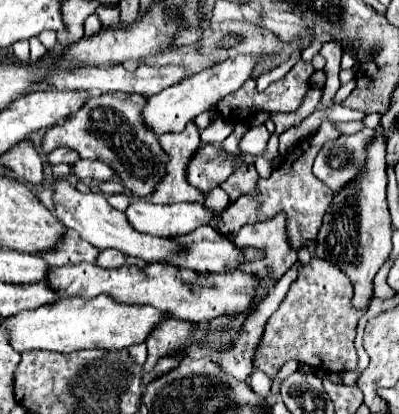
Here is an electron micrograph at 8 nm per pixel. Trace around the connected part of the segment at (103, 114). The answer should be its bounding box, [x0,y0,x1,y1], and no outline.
[42,93,168,197]

